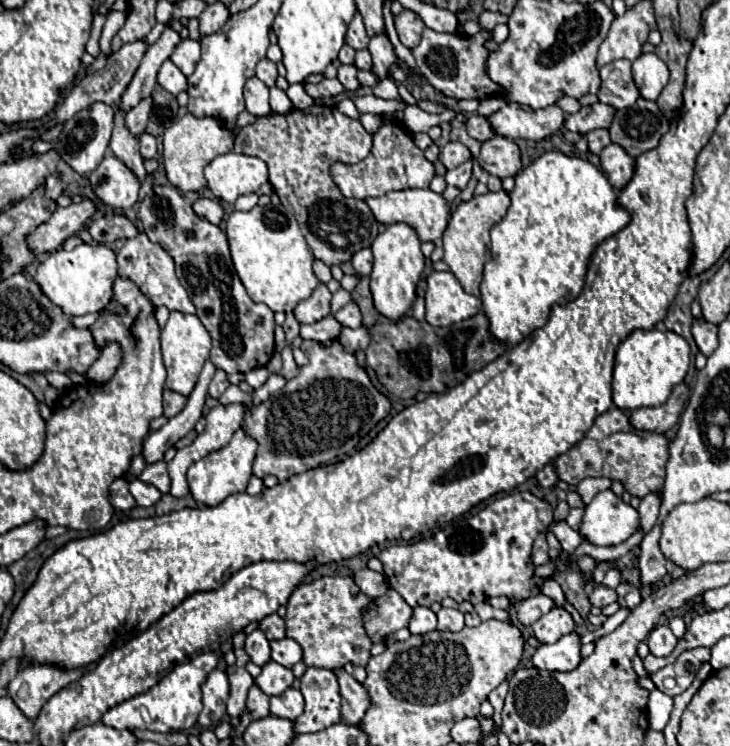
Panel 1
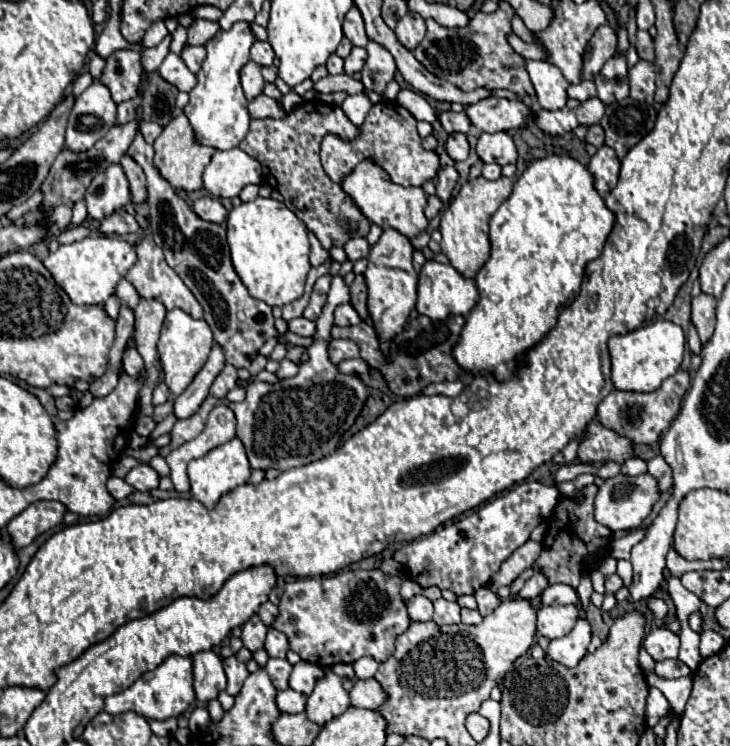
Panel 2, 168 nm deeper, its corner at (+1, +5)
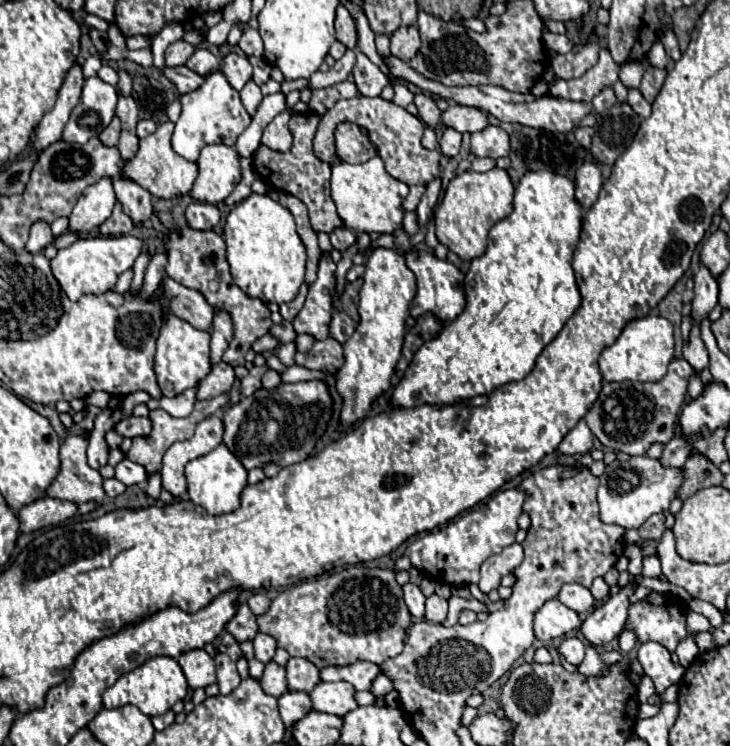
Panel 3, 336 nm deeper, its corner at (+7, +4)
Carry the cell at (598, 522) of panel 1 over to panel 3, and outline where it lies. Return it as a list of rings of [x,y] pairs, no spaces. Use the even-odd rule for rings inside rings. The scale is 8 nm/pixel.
[[[647,455],[629,457],[627,461],[613,461],[605,467],[605,473],[599,477],[597,501],[601,509],[603,523],[615,523],[625,529],[639,527],[653,513],[665,513],[671,501],[677,497],[683,485],[683,469],[679,467],[661,467],[659,459]]]

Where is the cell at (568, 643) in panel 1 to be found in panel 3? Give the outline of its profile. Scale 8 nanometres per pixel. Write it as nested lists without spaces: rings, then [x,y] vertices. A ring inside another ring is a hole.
[[[569,637],[569,639],[563,639],[563,643],[559,645],[559,653],[565,655],[569,663],[579,665],[585,657],[585,645],[577,637]]]

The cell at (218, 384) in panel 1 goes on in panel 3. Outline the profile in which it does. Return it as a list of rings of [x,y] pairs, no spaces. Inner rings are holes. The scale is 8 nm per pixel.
[[[217,363],[213,367],[213,371],[199,381],[197,385],[197,399],[211,399],[211,397],[217,397],[221,393],[227,393],[231,389],[235,381],[235,373],[233,373],[233,367],[227,365],[227,363]]]

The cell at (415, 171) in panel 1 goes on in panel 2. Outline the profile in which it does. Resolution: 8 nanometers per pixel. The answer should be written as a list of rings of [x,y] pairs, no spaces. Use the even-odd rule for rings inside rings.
[[[379,102],[373,104],[365,122],[361,124],[361,136],[353,142],[343,142],[337,136],[325,136],[321,144],[321,162],[327,176],[341,184],[347,174],[355,170],[355,166],[363,160],[373,160],[379,168],[387,172],[391,182],[401,186],[423,186],[427,180],[435,178],[439,170],[439,156],[435,152],[427,152],[421,146],[421,138],[417,134],[417,120],[409,110],[405,110],[397,102]]]

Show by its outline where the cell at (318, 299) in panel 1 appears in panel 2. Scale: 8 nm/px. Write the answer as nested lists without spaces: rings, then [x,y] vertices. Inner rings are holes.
[[[321,276],[315,286],[313,286],[313,292],[311,292],[311,298],[309,298],[309,306],[305,308],[303,316],[309,318],[309,320],[317,320],[317,316],[321,314],[321,308],[325,304],[325,298],[327,298],[327,292],[329,292],[329,284],[331,284],[331,276]]]

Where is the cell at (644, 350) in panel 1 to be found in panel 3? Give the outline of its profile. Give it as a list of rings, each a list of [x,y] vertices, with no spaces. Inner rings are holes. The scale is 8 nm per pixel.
[[[647,315],[625,325],[619,339],[599,357],[601,375],[605,381],[659,381],[669,361],[673,359],[673,325],[661,315]]]

